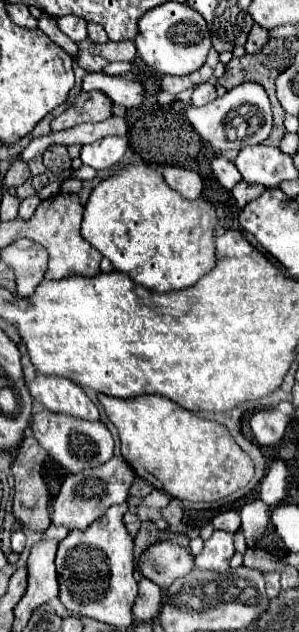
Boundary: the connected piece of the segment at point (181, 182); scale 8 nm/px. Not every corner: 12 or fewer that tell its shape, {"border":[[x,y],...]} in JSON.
{"border":[[164,166],[164,180],[184,198],[202,194],[202,178],[186,168]]}

